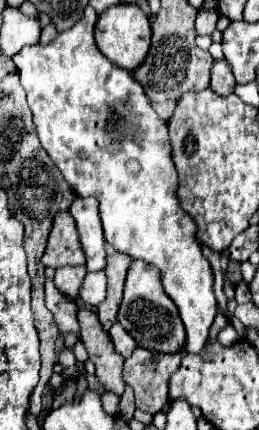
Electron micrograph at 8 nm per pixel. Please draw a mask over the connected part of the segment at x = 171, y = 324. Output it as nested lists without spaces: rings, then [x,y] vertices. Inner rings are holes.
[[[133,261],[129,265],[127,281],[125,281],[125,295],[123,295],[117,319],[125,327],[125,331],[137,341],[137,345],[143,349],[161,351],[161,353],[183,351],[185,327],[181,325],[177,307],[165,293],[161,285],[161,275],[157,273],[157,269],[145,261]]]

